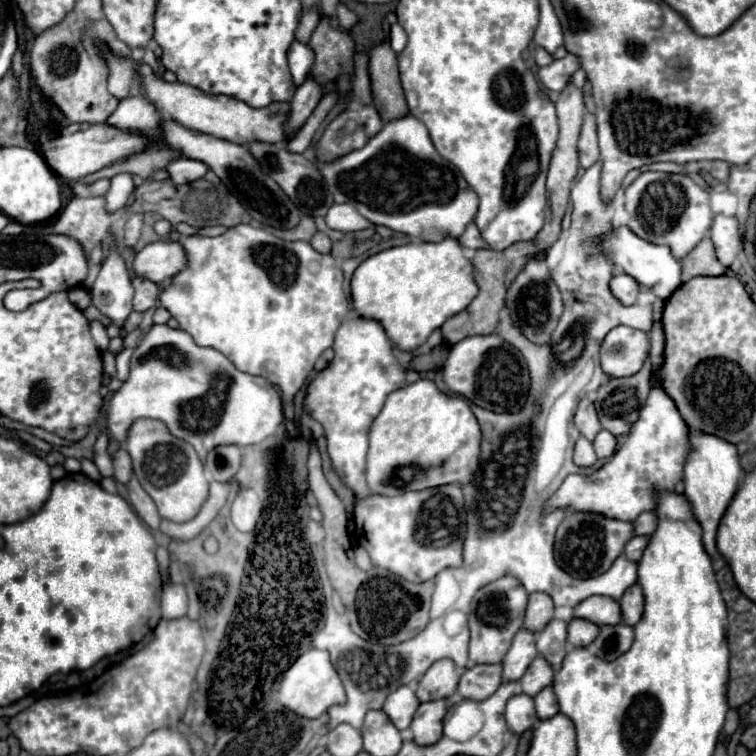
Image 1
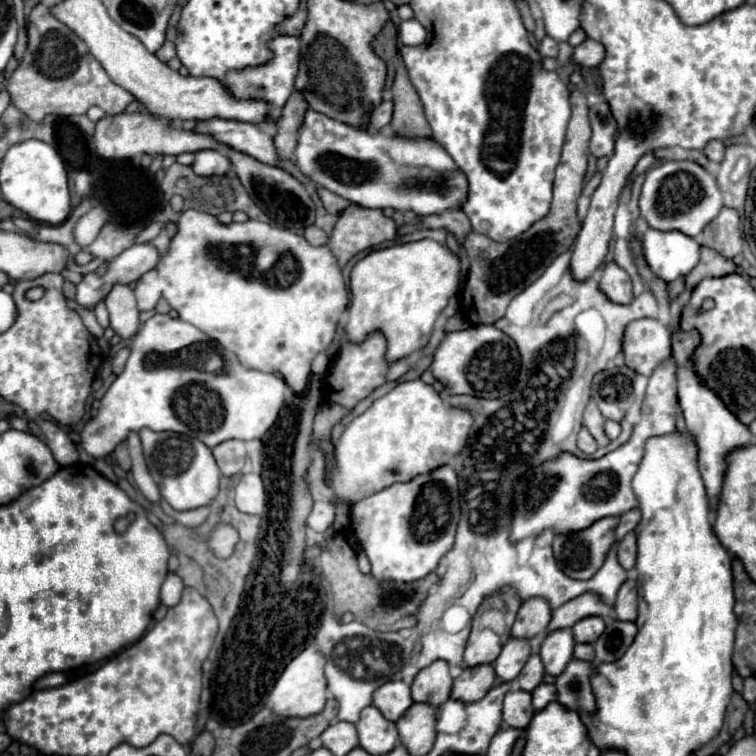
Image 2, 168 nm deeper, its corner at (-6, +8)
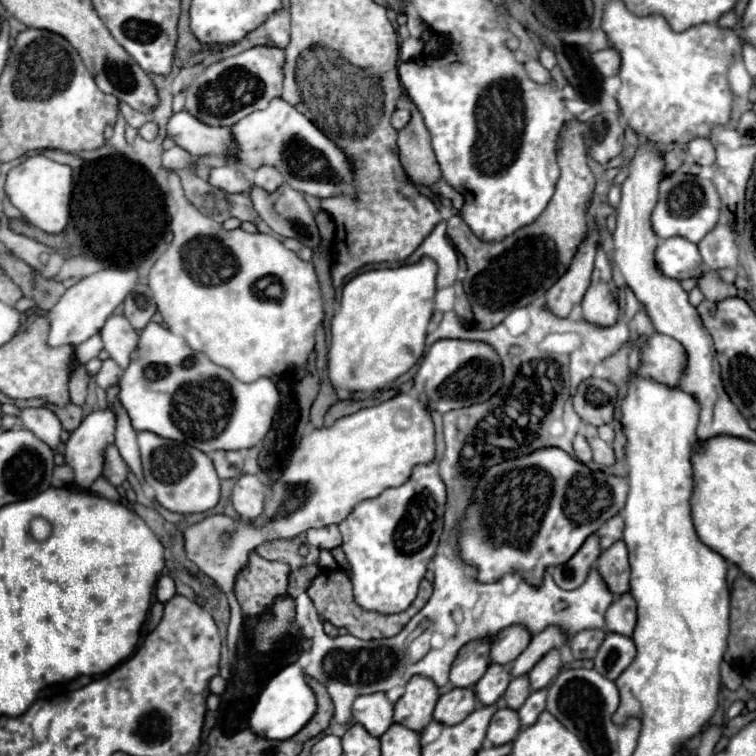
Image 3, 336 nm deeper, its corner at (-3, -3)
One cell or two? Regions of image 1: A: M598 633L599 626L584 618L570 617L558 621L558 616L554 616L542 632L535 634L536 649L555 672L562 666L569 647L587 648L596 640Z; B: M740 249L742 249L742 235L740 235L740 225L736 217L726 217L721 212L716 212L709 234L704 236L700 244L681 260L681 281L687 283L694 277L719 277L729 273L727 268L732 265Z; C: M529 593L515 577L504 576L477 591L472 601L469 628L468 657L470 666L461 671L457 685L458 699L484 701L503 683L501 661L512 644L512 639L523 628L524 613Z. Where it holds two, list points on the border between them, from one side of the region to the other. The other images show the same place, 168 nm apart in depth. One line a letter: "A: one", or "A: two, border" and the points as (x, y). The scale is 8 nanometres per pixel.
A: two, border (568, 619), (566, 622), (566, 643), (568, 647)
B: two, border (708, 234), (715, 256), (726, 268)
C: two, border (500, 664), (473, 663), (470, 665)

